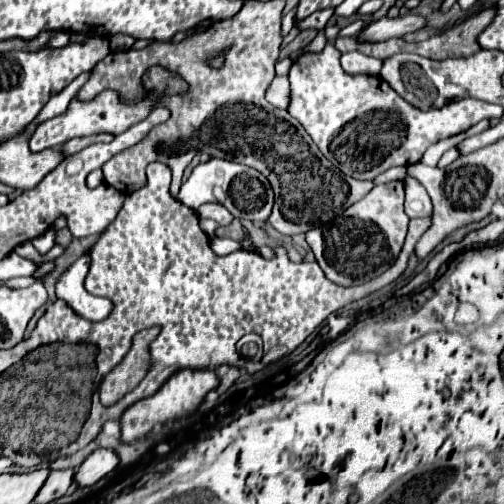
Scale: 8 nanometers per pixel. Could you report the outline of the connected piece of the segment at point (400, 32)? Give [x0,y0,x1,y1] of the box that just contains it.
[359,14,425,42]

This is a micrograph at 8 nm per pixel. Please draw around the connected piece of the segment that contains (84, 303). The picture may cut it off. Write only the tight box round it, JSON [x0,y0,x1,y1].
[55,256,113,322]

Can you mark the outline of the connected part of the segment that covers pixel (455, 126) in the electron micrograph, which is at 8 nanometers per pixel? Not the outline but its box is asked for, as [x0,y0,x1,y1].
[287,44,501,180]

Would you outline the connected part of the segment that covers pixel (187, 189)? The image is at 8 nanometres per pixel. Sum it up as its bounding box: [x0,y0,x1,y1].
[177,158,273,222]

